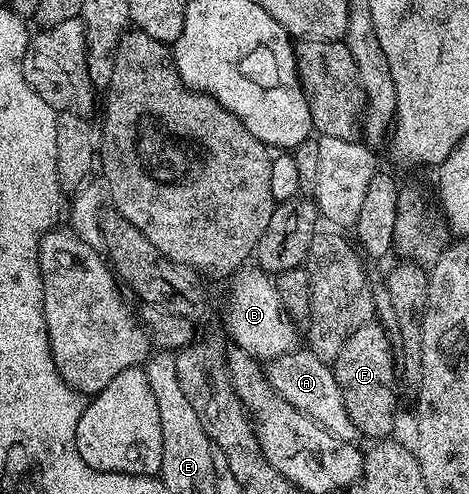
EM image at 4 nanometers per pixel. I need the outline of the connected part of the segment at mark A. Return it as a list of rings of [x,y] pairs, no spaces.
[[[298,347],[294,352],[286,353],[265,366],[268,383],[292,407],[332,431],[340,439],[357,442],[360,434],[355,427],[342,398],[338,381],[334,378],[333,368],[327,362],[310,352],[309,348]]]

